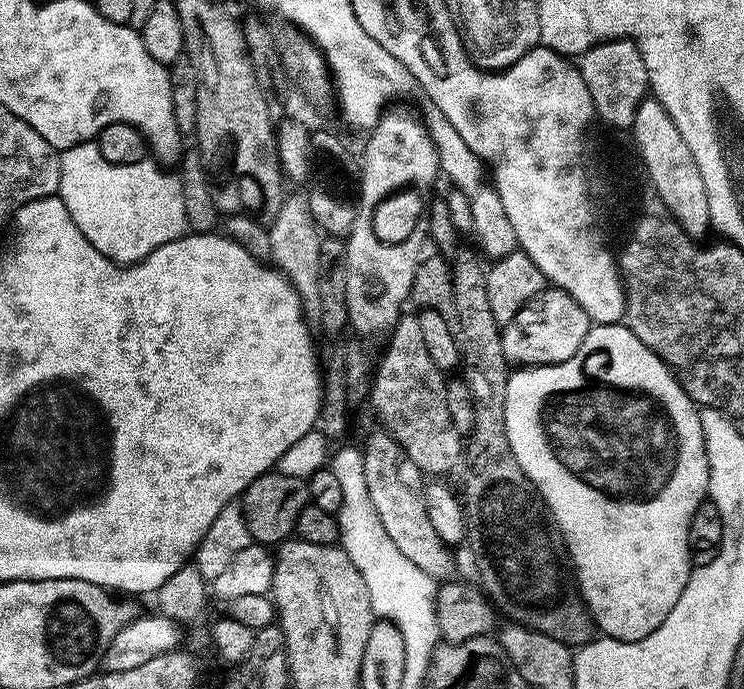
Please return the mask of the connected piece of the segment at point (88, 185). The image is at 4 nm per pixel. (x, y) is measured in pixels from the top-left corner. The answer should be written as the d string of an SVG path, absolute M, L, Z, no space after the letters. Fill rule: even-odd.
M96 142L75 144L73 148L63 149L59 155L61 162L59 195L71 201L77 209L80 207L88 215L89 222L97 224L101 234L109 236L116 243L116 248L122 255L132 256L128 258L143 258L158 246L166 246L166 242L174 242L189 231L180 180L160 172L164 170L155 159L145 158L133 164L106 164L100 153L100 145Z

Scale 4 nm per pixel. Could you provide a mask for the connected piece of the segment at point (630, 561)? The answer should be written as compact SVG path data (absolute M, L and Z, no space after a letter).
M627 323L589 327L574 358L566 358L566 362L557 364L524 366L509 375L506 390L506 438L510 438L510 450L514 450L518 466L522 466L543 507L550 513L551 523L560 527L560 536L568 547L568 556L576 571L575 587L580 593L580 599L588 607L588 613L592 615L593 625L599 631L601 628L605 637L625 642L641 640L654 634L654 630L666 622L666 614L674 610L674 602L682 598L682 590L686 590L686 582L694 567L692 551L688 548L690 518L694 518L694 510L705 503L708 495L708 459L698 405L688 397L675 372L628 329Z

